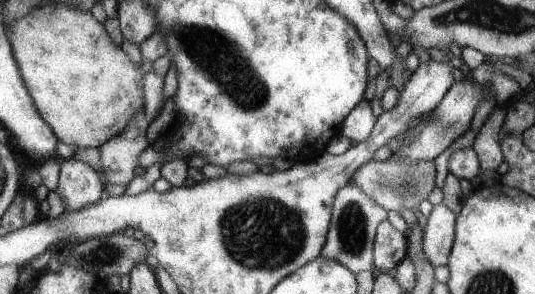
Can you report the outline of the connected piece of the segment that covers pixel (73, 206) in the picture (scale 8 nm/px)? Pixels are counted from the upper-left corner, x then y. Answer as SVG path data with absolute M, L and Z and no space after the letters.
M71 158L63 160L55 193L63 199L65 212L79 211L103 198L104 184L89 163Z

